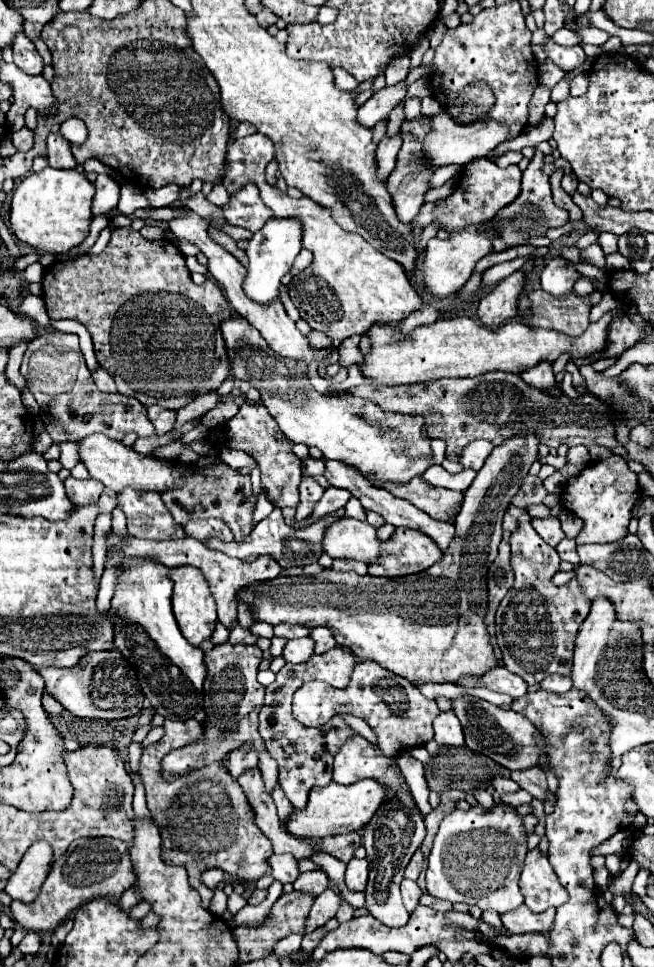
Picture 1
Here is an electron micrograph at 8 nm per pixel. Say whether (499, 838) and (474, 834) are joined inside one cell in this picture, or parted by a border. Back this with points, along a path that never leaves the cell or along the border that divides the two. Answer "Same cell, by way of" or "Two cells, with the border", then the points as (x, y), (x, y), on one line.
Same cell, by way of (486, 839)

